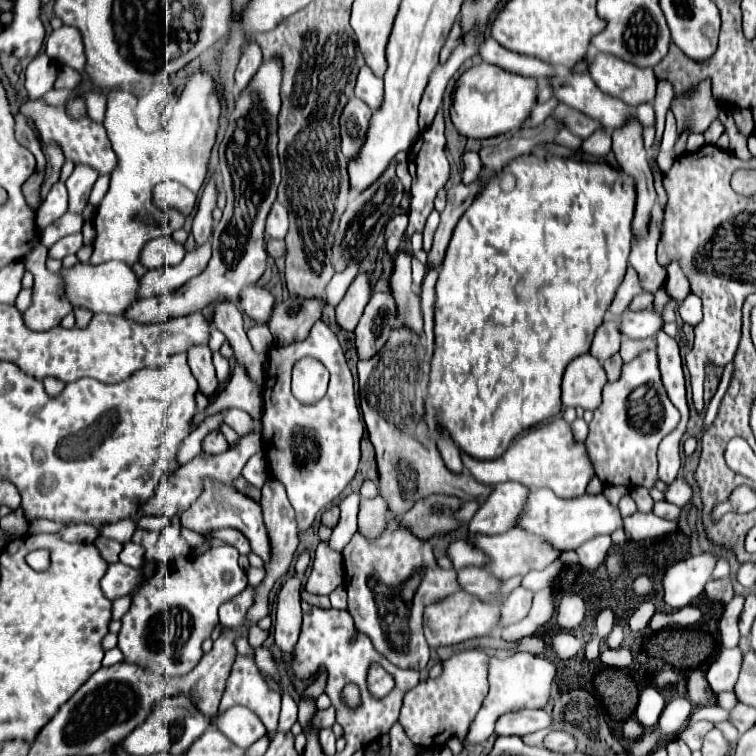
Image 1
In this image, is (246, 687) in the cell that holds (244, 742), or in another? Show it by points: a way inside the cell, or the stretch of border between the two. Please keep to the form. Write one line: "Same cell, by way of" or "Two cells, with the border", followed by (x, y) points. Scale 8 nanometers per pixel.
Two cells, with the border (219, 714), (236, 705), (247, 707), (258, 715), (266, 726), (267, 732)

